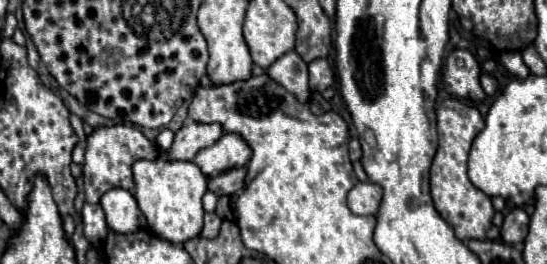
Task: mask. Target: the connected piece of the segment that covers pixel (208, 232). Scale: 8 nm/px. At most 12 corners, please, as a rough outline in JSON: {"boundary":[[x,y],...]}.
{"boundary":[[205,213],[201,237],[213,239],[221,229],[215,213]]}

